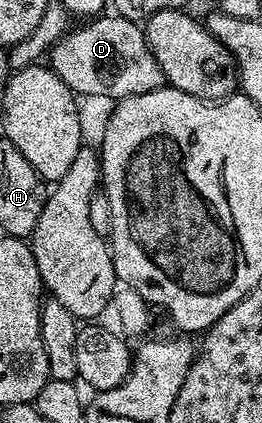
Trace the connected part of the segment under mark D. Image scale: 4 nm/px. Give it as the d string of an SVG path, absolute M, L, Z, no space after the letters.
M95 16L90 19L88 26L83 26L80 30L72 29L60 38L49 51L49 68L60 78L66 86L71 89L71 93L76 96L88 94L91 98L111 98L118 100L137 96L145 92L160 90L165 85L165 79L153 52L147 43L147 35L144 27L138 22L128 18L118 16Z

